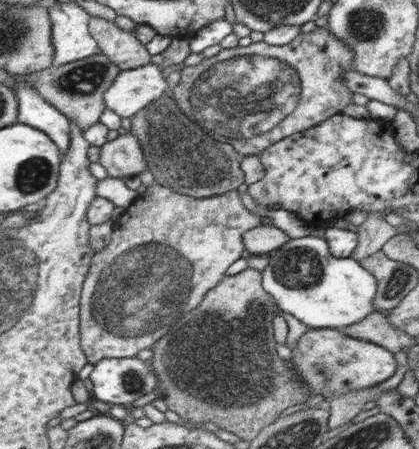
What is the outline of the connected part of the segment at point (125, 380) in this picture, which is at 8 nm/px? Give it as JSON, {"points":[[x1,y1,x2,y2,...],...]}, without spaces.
{"points":[[109,358,94,365,90,381,93,397,109,405,127,405,157,387,157,375,149,361]]}

